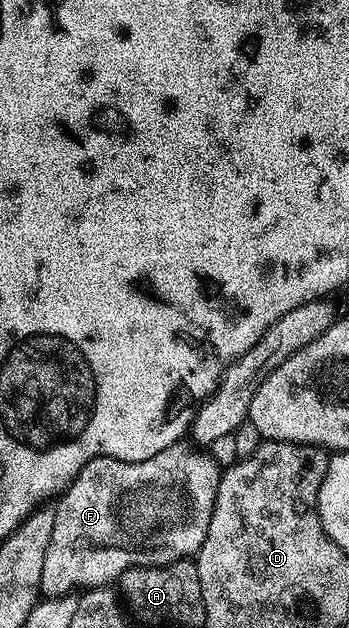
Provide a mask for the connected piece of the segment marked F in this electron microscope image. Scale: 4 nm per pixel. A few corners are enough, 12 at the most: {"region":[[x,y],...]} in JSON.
{"region":[[96,456],[56,501],[40,595],[196,557],[222,466]]}

